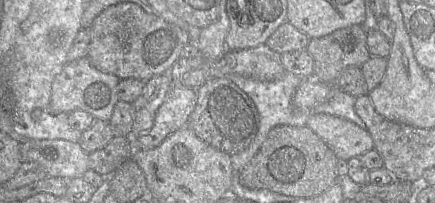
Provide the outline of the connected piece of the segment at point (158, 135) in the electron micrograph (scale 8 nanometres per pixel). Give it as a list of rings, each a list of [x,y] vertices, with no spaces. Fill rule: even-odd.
[[[173,84],[158,108],[151,129],[134,138],[137,148],[152,149],[169,135],[188,125],[197,103],[197,91]]]

